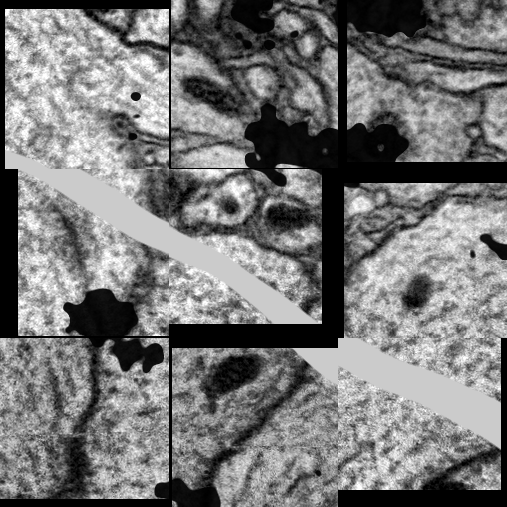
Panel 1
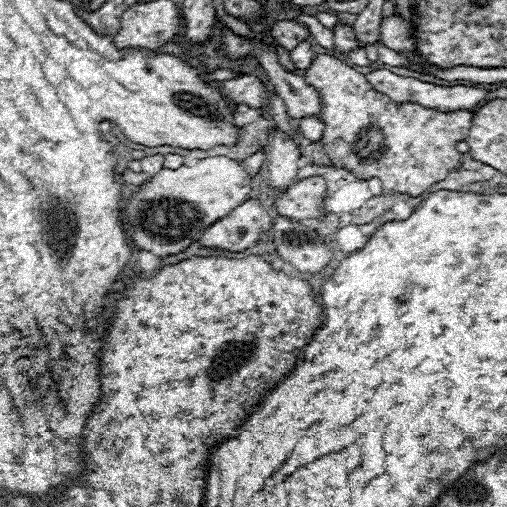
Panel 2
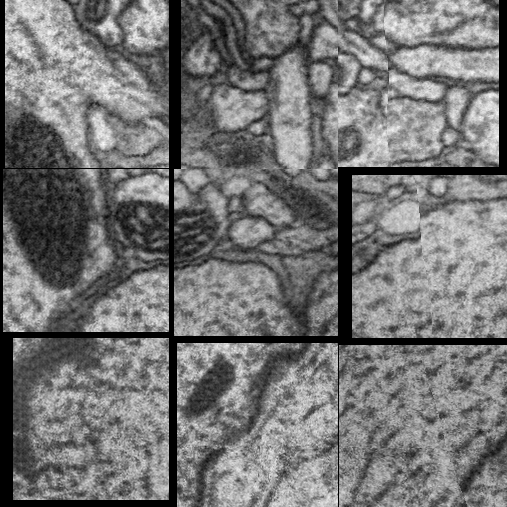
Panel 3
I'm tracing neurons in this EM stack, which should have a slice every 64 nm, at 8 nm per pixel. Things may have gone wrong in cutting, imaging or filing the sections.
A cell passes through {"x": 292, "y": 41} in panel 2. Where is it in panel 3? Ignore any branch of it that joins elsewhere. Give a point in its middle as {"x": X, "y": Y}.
{"x": 328, "y": 42}

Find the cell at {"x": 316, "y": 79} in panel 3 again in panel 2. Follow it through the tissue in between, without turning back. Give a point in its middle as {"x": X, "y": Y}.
{"x": 303, "y": 56}

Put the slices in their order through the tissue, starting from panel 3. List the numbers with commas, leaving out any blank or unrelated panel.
3, 2, 1

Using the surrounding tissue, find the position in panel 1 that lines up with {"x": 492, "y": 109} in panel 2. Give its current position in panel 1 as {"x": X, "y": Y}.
{"x": 506, "y": 93}

